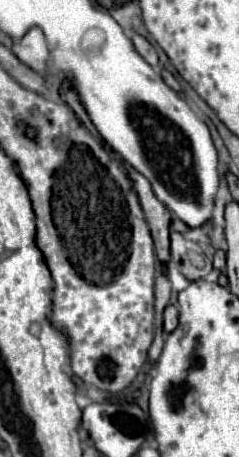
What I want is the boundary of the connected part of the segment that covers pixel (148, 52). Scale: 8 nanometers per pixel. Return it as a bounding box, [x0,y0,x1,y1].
[132,35,158,67]

